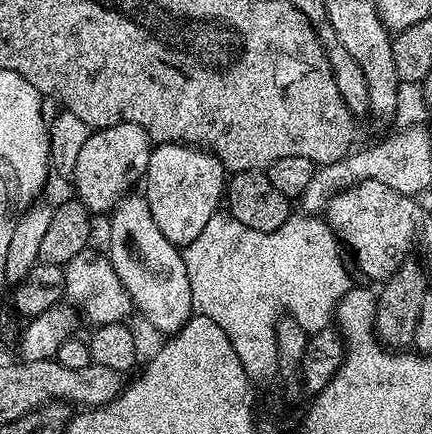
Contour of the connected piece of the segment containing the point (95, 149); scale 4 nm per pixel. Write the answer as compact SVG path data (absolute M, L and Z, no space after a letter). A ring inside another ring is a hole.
M120 123L116 127L93 130L77 158L72 178L72 185L78 192L75 193L77 200L82 201L91 214L109 214L133 190L130 188L145 178L151 148L149 135L144 127L136 127L136 123Z

